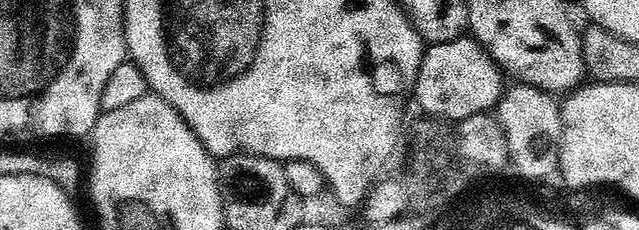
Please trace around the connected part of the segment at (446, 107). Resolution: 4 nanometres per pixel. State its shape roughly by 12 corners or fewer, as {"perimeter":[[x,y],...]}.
{"perimeter":[[473,38],[425,49],[427,117],[493,113],[504,73]]}

